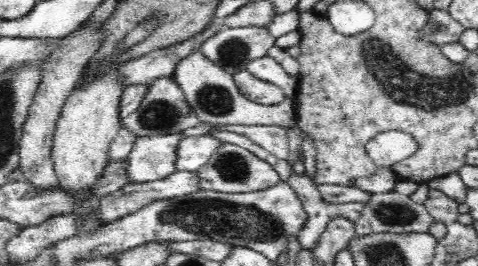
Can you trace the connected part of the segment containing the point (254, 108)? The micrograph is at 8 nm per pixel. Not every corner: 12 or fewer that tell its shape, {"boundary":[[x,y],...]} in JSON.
{"boundary":[[200,48],[173,75],[200,122],[296,125],[287,98],[245,98]]}

